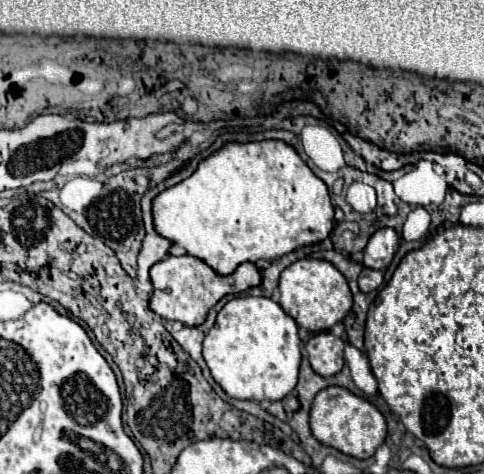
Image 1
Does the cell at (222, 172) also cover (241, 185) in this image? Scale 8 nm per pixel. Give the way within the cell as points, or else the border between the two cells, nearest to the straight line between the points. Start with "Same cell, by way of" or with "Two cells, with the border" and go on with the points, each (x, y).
Same cell, by way of (232, 176)

